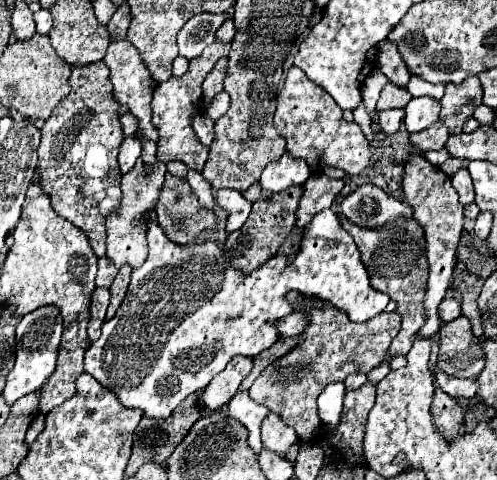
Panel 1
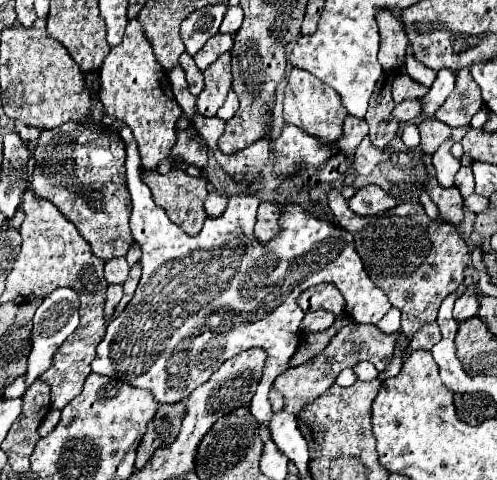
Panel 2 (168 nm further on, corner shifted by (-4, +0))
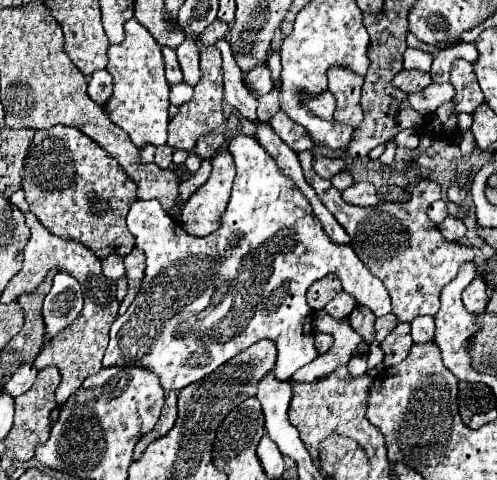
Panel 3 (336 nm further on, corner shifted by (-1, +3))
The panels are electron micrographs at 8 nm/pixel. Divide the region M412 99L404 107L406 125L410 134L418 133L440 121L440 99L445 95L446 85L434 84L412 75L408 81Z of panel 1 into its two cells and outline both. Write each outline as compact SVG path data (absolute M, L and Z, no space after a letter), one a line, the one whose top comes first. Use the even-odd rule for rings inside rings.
M412 75L408 81L408 90L409 94L412 95L412 98L429 96L435 98L436 101L440 101L445 95L446 85L444 84L434 84Z
M429 96L415 97L404 107L406 125L410 134L418 133L440 121L440 101Z

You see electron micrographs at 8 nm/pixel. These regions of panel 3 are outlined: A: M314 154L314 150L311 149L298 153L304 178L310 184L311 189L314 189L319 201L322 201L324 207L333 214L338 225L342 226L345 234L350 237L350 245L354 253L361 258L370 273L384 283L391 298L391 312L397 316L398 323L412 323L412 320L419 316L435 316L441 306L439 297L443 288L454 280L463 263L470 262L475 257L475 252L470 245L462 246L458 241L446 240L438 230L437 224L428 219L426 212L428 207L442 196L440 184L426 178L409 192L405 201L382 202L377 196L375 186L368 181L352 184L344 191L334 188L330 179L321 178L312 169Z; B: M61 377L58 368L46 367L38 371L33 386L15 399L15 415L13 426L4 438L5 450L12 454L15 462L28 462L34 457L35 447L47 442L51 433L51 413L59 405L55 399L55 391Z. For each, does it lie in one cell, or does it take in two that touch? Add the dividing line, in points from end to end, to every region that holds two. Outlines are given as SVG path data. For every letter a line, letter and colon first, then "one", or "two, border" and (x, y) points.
A: two, border (342, 191), (341, 197), (353, 205), (372, 206), (381, 203)
B: one

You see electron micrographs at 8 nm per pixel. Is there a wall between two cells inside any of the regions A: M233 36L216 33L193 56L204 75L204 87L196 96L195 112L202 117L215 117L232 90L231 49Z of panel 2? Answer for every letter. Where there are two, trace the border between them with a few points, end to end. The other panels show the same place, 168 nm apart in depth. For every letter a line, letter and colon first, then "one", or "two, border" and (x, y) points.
A: two, border (229, 52), (223, 52), (202, 71)

